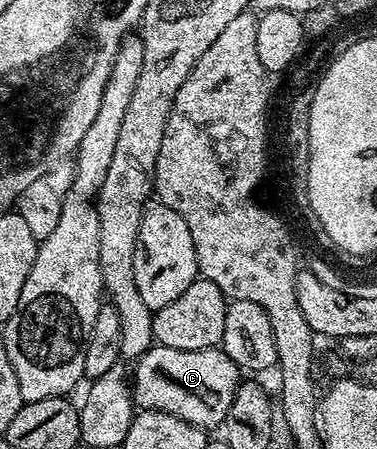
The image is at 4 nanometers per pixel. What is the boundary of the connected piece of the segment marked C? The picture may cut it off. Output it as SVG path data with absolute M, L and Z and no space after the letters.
M155 344L134 361L135 373L130 373L131 395L140 409L173 414L185 422L204 430L212 430L224 423L229 406L233 406L235 392L241 383L241 370L216 346L205 350L173 350Z

